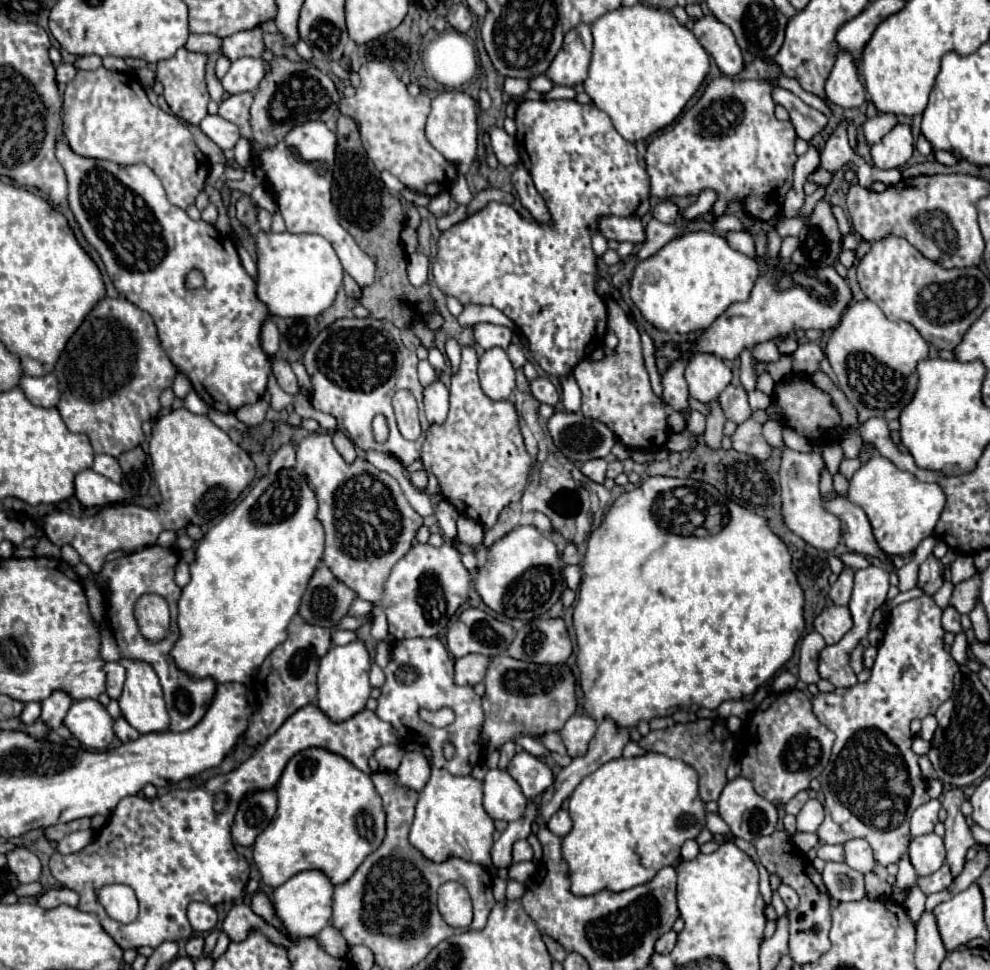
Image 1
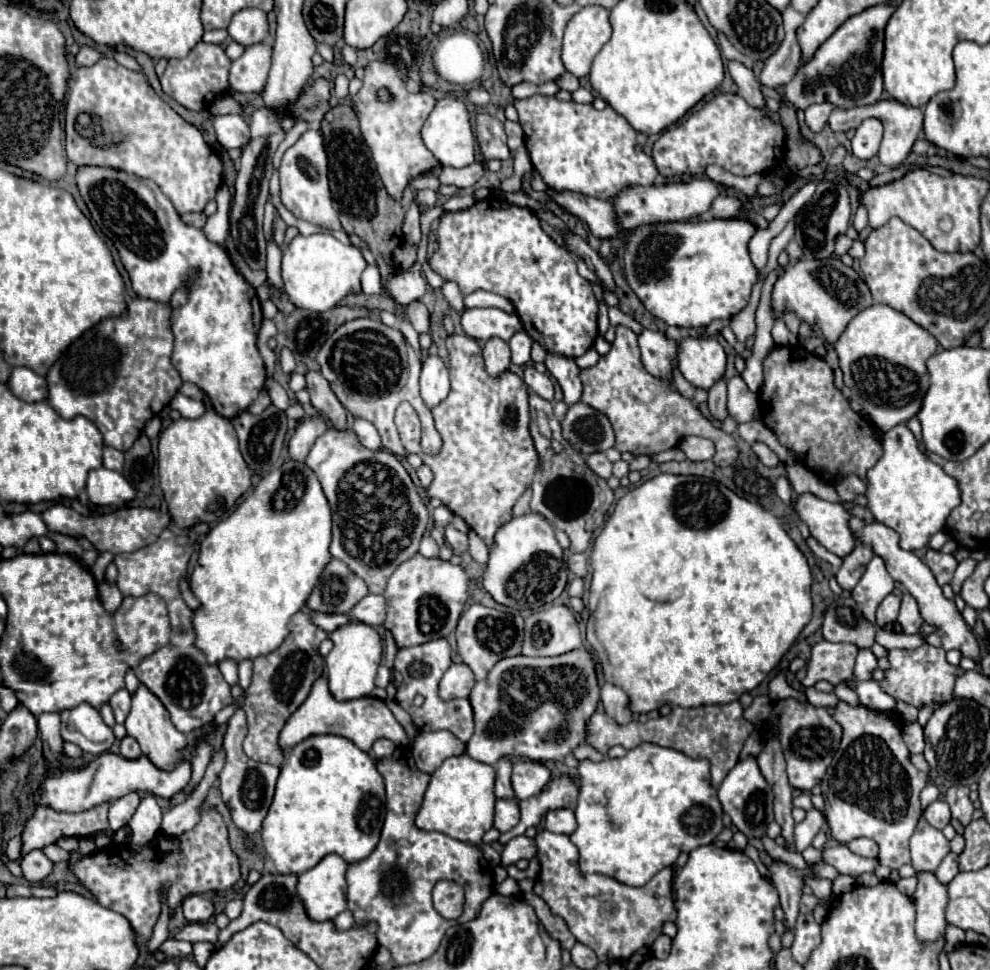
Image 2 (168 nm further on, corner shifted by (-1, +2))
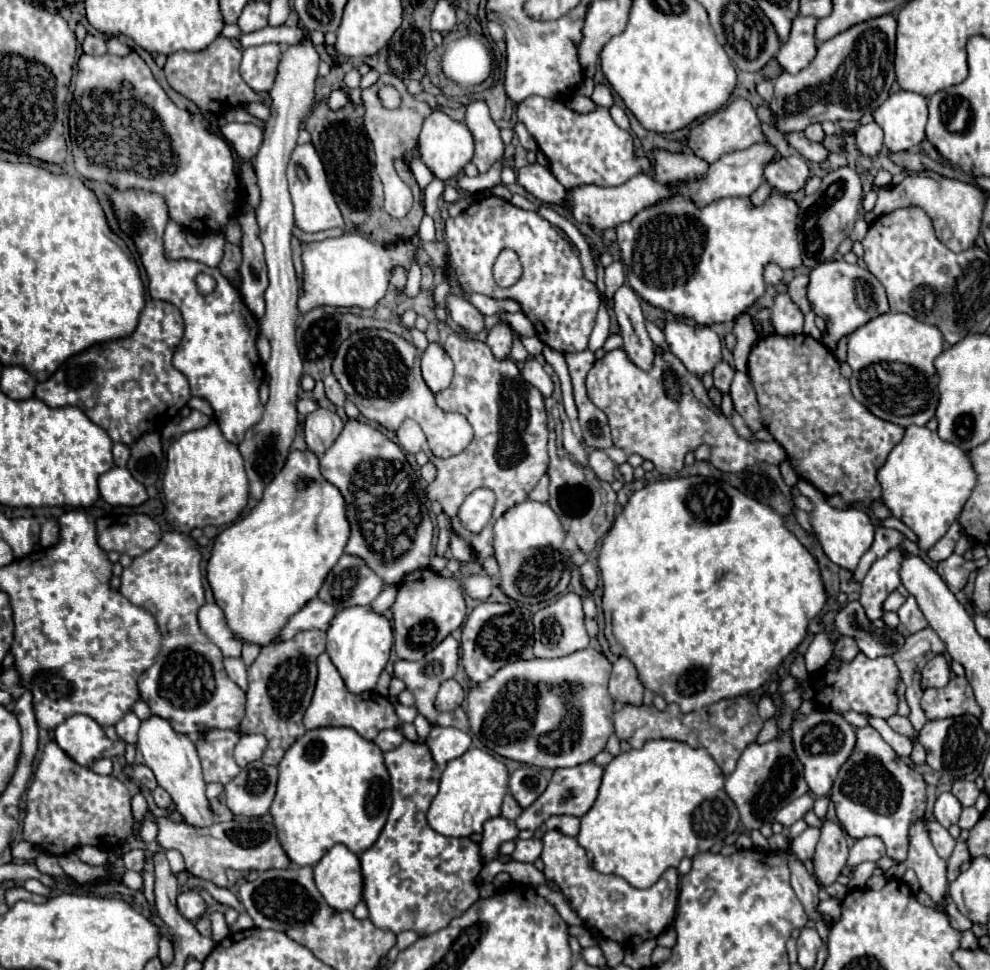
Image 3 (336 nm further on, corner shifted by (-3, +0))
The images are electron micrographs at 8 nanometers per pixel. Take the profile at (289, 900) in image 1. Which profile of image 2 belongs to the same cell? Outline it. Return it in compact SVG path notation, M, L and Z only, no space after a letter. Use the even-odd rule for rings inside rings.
M328 854L314 868L300 874L298 896L304 900L306 912L312 920L334 920L348 908L346 870L346 860L338 854Z

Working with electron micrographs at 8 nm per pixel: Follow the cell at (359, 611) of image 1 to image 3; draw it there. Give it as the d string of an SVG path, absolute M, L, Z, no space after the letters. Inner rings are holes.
M384 586L384 590L370 604L372 612L390 618L390 606L392 606L392 602L396 598L396 590L398 590L398 586Z

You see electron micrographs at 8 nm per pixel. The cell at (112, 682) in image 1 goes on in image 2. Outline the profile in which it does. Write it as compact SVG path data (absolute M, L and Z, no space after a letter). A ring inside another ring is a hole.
M118 690L112 698L110 698L110 706L114 710L114 716L116 716L116 722L118 724L124 724L126 720L126 712L130 712L130 694L128 690Z

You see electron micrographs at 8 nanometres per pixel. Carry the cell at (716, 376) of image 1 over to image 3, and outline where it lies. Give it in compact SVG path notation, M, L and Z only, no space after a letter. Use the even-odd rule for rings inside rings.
M670 320L664 328L670 352L680 358L686 370L698 378L712 374L714 366L722 360L722 342L708 326L694 326Z

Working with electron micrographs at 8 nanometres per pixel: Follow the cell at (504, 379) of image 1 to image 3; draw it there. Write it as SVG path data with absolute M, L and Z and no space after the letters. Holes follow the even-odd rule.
M498 322L498 324L490 330L486 344L490 346L490 350L492 350L492 354L494 354L496 360L508 358L510 348L512 348L512 332L510 332L510 326L504 324L504 322Z

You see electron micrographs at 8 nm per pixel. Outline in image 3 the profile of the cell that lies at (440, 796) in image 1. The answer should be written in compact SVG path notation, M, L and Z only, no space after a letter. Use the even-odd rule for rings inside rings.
M470 748L460 758L448 762L440 778L440 790L434 796L428 810L428 824L434 832L450 838L466 838L472 834L482 834L484 822L500 816L502 798L508 792L508 770L492 754Z

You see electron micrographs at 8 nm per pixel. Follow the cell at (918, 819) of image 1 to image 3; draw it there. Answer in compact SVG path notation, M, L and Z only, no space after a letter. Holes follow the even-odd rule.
M940 794L936 804L934 804L934 818L944 826L944 828L950 828L952 824L958 822L960 818L960 812L962 812L962 806L960 802L952 796L952 794Z

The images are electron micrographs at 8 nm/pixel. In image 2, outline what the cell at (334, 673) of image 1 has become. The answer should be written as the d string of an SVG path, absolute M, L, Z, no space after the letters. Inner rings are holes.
M350 620L348 624L336 628L330 634L330 640L334 648L326 656L326 676L330 682L330 692L338 700L354 700L362 696L370 696L376 678L376 670L382 660L382 638L376 628Z

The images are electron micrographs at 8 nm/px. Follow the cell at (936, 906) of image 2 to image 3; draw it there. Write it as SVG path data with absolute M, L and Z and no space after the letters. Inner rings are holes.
M924 818L912 826L912 842L910 842L910 854L904 862L906 866L914 868L920 888L930 896L930 900L938 906L948 906L946 894L948 894L948 880L946 880L946 862L936 854L926 830L924 830Z

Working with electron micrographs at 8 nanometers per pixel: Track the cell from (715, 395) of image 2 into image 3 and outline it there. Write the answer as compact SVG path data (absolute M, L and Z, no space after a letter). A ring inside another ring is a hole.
M720 362L716 366L716 370L712 372L714 376L714 388L724 396L730 392L730 382L732 382L732 376L734 376L734 370L726 364L726 362Z

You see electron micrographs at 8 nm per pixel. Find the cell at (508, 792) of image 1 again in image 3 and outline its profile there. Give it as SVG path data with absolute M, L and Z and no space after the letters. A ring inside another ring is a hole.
M504 816L490 818L484 824L484 840L480 842L482 860L490 862L490 860L498 858L498 846L502 842L516 840L516 836L518 836L518 828L516 828L516 824L512 820L504 818Z

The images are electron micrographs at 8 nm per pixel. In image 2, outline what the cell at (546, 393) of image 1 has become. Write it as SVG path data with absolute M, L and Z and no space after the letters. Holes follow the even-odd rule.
M528 364L528 366L524 368L524 382L526 382L538 396L542 396L544 400L554 400L552 380L548 378L548 374L538 372L532 364Z

